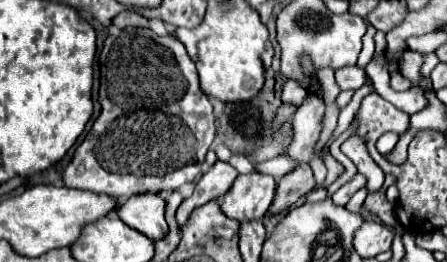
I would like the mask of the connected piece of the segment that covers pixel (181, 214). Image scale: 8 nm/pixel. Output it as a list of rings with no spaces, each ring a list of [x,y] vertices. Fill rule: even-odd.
[[[218,160],[218,162],[198,180],[198,184],[196,184],[196,188],[194,188],[194,194],[180,204],[180,208],[178,208],[178,212],[176,212],[178,224],[184,226],[194,208],[204,206],[204,204],[210,202],[210,200],[220,200],[220,198],[232,188],[236,176],[238,176],[236,168],[232,168],[228,162],[220,162],[220,160]]]

